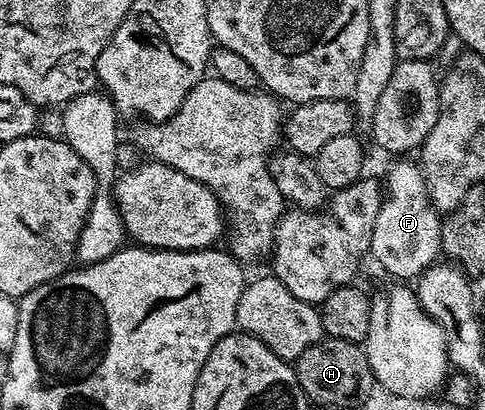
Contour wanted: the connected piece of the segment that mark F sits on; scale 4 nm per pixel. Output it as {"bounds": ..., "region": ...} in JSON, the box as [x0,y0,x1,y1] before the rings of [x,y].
{"bounds":[369,159,442,279],"region":[[[398,159],[394,166],[384,176],[384,196],[380,215],[376,215],[372,227],[369,256],[378,260],[378,265],[386,273],[391,273],[394,279],[417,279],[425,269],[430,268],[439,260],[442,253],[442,217],[434,204],[430,202],[426,180],[421,168],[414,165],[410,159]]]}

